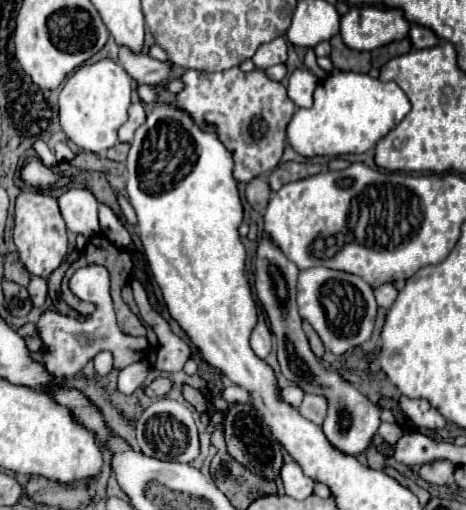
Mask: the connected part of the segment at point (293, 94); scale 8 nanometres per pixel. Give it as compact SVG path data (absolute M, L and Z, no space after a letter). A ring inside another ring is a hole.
M297 69L291 77L289 77L289 99L297 105L297 107L311 107L313 105L313 91L317 87L317 77L313 73L309 73L307 69Z

